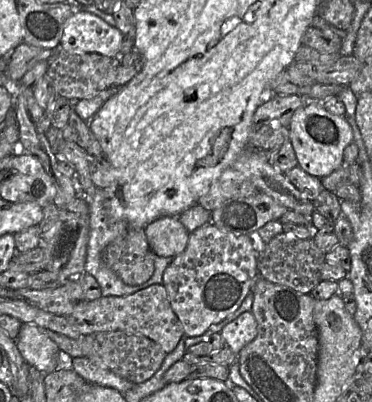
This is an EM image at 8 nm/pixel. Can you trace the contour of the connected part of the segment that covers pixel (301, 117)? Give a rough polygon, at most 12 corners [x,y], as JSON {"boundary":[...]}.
{"boundary":[[322,103],[298,109],[288,126],[298,165],[319,179],[353,143],[344,116]]}

